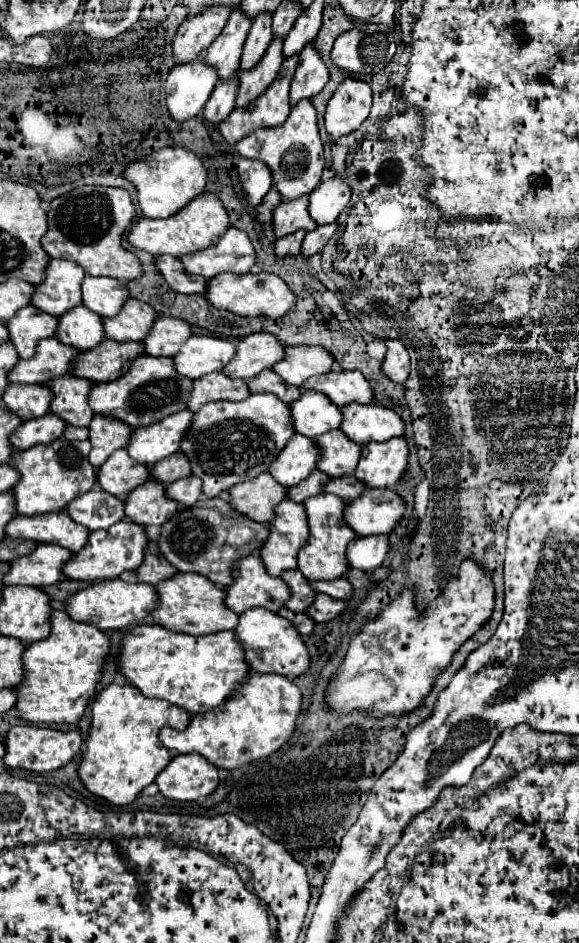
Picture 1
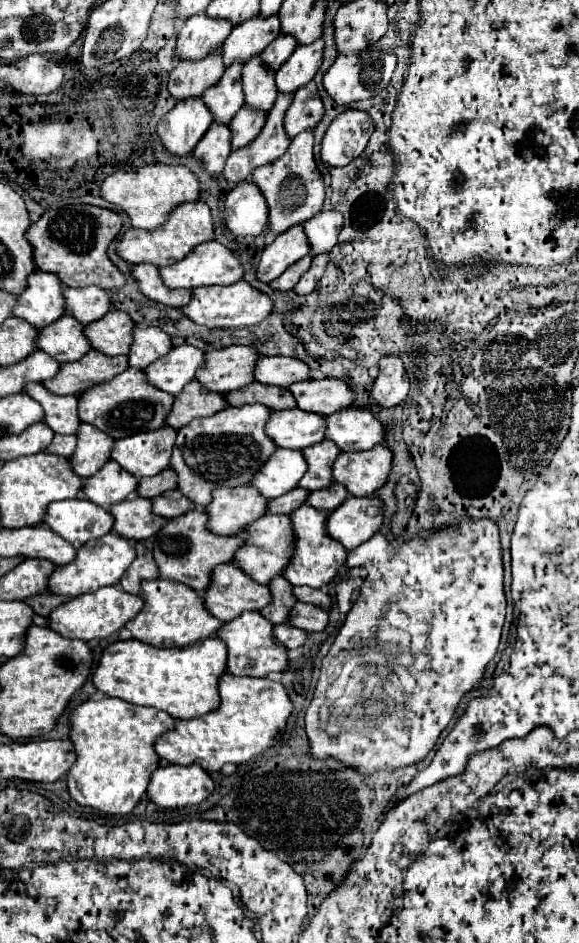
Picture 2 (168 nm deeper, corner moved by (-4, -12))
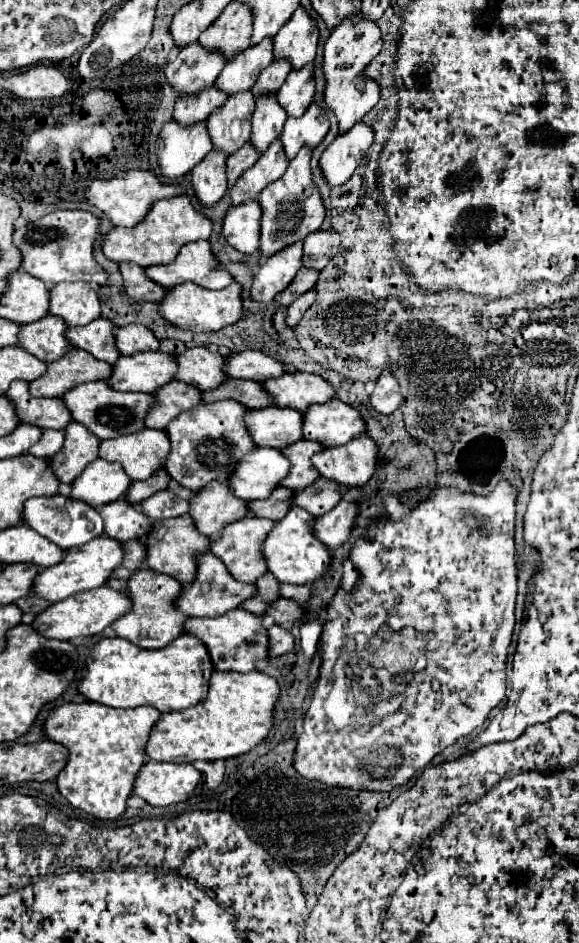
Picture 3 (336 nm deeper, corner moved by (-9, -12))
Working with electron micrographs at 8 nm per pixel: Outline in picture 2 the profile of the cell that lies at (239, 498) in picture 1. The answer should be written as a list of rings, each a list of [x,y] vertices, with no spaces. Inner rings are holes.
[[[237,486],[237,488],[217,488],[213,492],[213,502],[207,506],[209,514],[209,528],[219,536],[237,536],[249,526],[251,522],[259,520],[263,514],[267,514],[267,498],[259,494],[253,486]]]

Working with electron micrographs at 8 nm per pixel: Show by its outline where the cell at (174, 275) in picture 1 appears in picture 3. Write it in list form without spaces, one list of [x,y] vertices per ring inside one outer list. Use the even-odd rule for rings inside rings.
[[[120,262],[118,264],[120,274],[122,274],[122,284],[124,292],[136,300],[136,302],[160,302],[166,294],[166,288],[148,280],[144,276],[144,268],[136,266],[132,262]]]

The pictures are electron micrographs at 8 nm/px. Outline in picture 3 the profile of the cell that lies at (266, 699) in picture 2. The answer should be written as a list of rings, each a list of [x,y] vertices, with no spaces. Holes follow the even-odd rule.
[[[212,672],[210,690],[204,702],[180,712],[168,712],[158,718],[146,742],[146,756],[162,762],[226,760],[246,754],[260,744],[272,728],[278,682],[262,672]]]

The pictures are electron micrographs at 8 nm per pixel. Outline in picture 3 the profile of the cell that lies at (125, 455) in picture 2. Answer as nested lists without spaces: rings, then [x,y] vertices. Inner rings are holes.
[[[144,428],[124,438],[112,438],[100,442],[100,458],[108,462],[120,462],[130,480],[146,480],[154,470],[162,468],[168,456],[170,440],[164,430]]]

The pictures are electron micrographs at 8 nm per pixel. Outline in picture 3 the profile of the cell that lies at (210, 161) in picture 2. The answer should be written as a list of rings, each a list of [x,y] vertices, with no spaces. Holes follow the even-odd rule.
[[[212,150],[192,170],[192,188],[202,206],[214,206],[226,192],[226,156]]]

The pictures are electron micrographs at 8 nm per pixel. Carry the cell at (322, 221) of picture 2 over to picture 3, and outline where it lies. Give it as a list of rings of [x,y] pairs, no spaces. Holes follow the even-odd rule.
[[[318,230],[304,240],[302,264],[312,270],[322,270],[336,256],[340,248],[340,236],[334,230]]]

